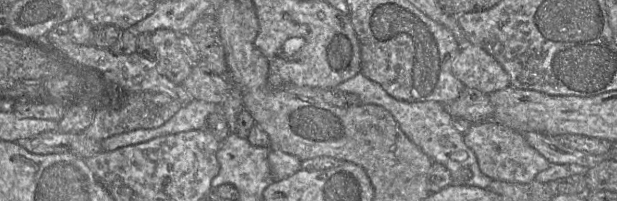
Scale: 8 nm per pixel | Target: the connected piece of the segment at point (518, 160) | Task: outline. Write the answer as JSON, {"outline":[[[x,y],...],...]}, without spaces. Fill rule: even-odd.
{"outline":[[[492,120],[472,124],[464,135],[464,143],[475,153],[482,173],[492,180],[510,183],[530,183],[550,162],[524,138],[524,135]]]}

